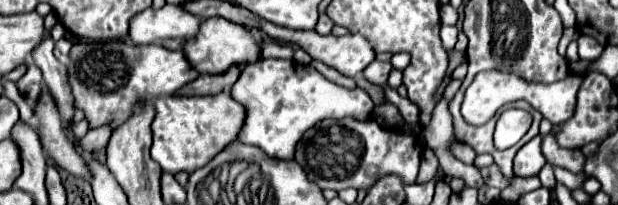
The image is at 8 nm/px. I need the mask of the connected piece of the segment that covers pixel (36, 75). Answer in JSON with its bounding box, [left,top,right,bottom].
[16,65,44,101]

